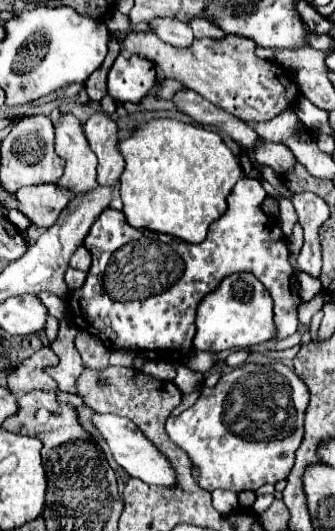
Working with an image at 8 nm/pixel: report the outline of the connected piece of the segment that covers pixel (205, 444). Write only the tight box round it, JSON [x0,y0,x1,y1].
[167,364,307,492]

